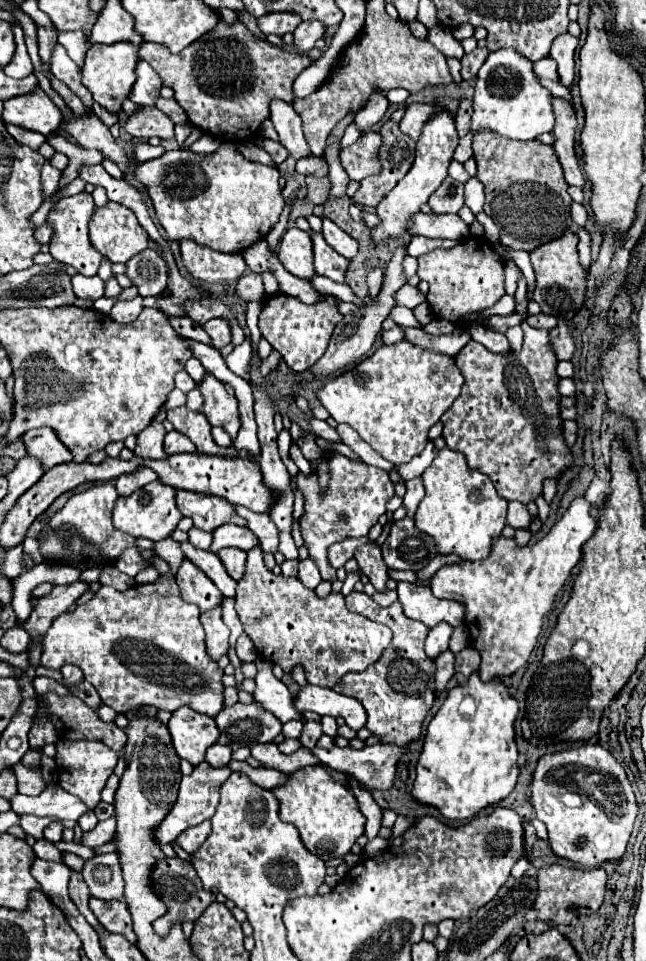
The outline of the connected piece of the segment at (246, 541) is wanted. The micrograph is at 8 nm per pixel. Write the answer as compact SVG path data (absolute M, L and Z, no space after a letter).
M221 525L213 531L213 543L211 551L219 553L223 547L235 547L249 551L251 547L257 545L257 537L247 529L247 527L237 527L237 525Z

